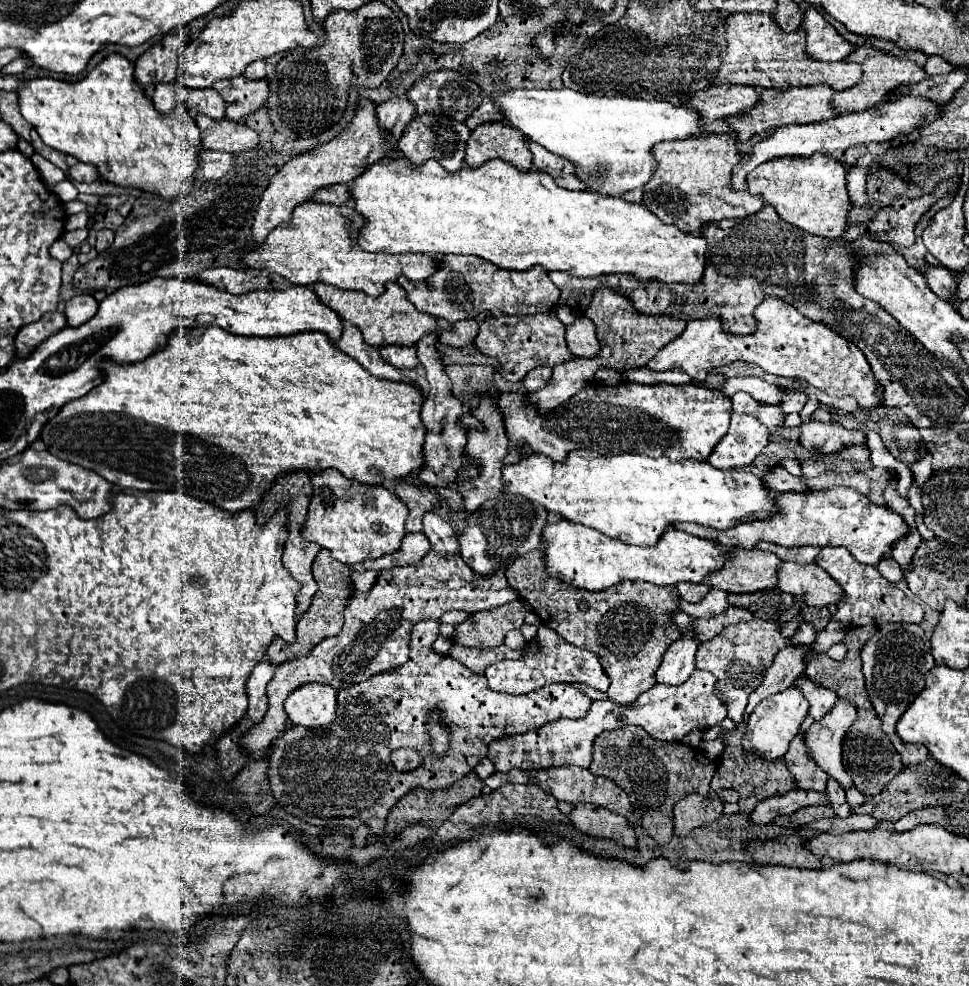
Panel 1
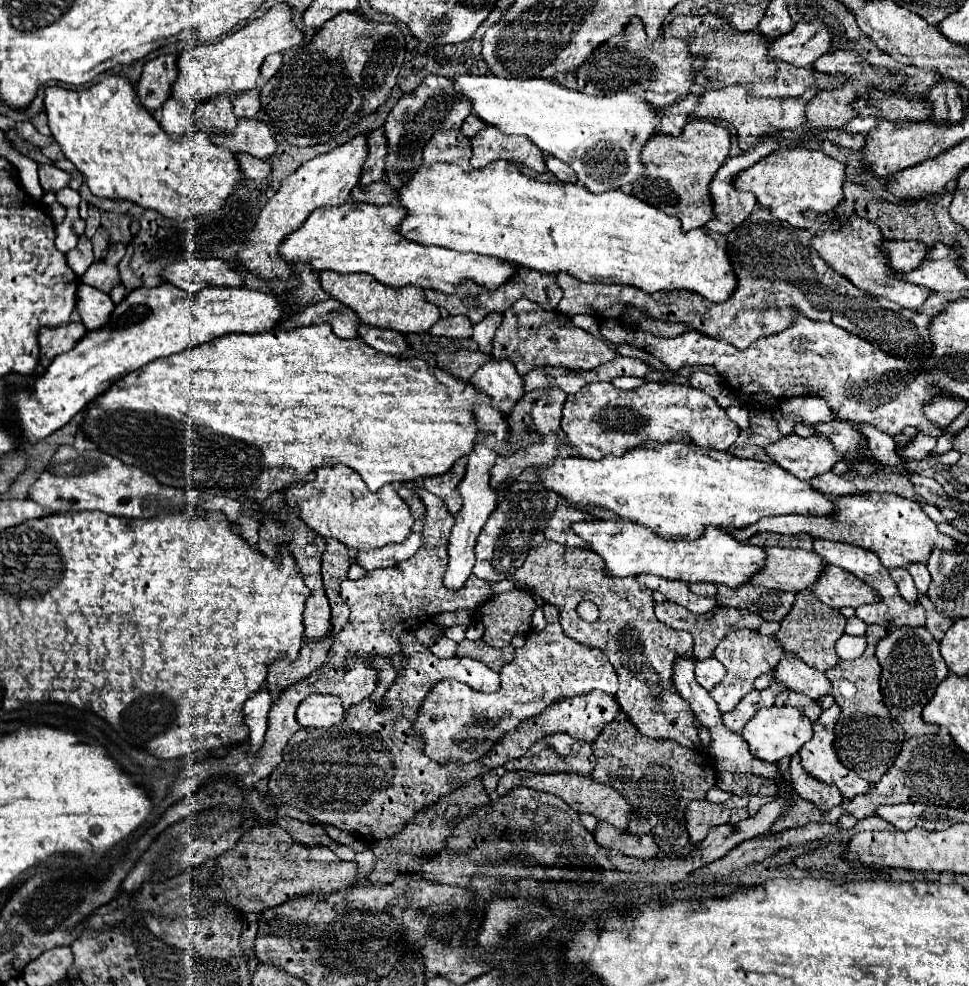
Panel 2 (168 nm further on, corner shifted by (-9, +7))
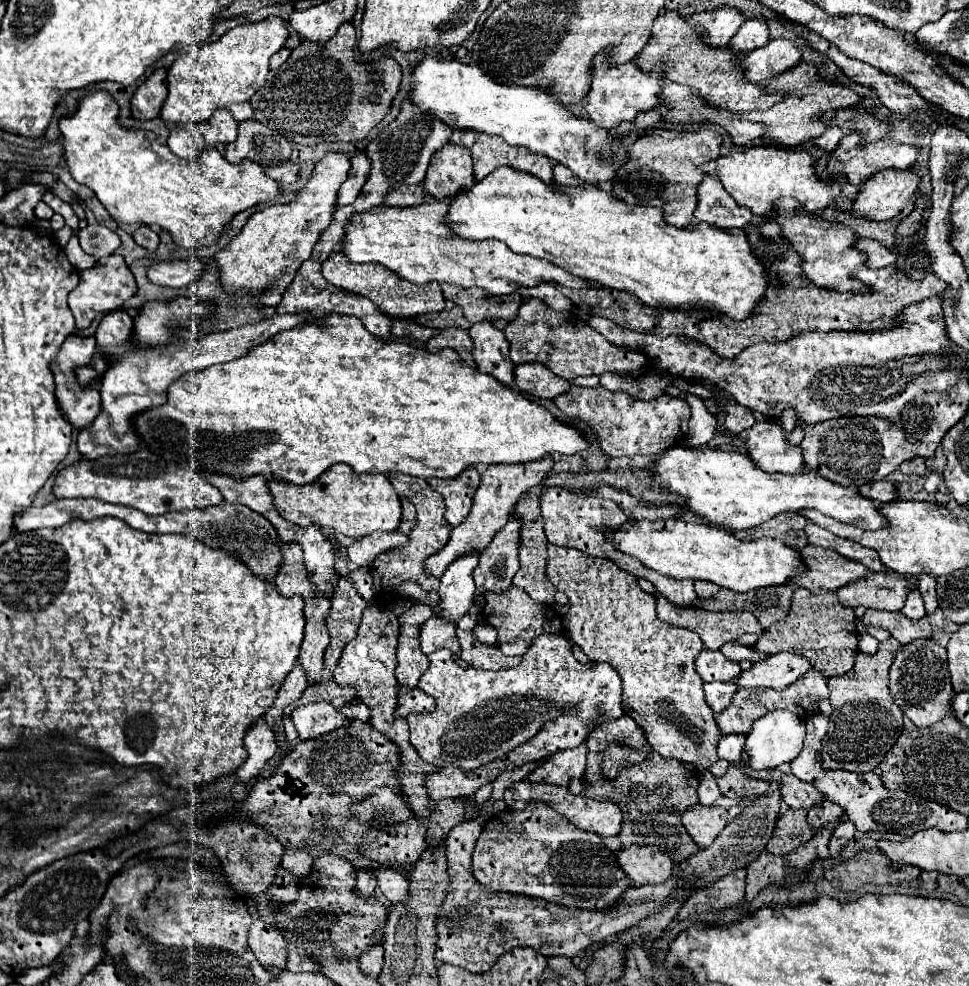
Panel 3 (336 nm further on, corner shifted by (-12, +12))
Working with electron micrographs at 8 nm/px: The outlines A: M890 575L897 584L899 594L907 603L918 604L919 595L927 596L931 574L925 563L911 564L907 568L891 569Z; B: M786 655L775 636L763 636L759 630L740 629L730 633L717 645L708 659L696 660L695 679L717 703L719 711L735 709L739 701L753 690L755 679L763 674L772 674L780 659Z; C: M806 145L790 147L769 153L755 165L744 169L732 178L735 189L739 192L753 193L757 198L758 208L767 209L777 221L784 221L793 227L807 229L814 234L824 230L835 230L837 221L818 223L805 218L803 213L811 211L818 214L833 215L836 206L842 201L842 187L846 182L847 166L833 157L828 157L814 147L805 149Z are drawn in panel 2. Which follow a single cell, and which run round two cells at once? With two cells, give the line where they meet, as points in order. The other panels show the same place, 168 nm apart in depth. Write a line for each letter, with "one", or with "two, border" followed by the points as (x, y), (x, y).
A: two, border (906, 568), (913, 581), (919, 594)
B: two, border (711, 656), (714, 656), (722, 664), (725, 674), (709, 692)
C: one

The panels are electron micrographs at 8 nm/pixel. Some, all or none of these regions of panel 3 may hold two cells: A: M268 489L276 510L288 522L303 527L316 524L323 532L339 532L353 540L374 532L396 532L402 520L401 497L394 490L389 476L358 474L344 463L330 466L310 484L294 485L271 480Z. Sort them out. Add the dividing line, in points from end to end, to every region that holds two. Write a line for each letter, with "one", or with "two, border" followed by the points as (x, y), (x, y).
A: one

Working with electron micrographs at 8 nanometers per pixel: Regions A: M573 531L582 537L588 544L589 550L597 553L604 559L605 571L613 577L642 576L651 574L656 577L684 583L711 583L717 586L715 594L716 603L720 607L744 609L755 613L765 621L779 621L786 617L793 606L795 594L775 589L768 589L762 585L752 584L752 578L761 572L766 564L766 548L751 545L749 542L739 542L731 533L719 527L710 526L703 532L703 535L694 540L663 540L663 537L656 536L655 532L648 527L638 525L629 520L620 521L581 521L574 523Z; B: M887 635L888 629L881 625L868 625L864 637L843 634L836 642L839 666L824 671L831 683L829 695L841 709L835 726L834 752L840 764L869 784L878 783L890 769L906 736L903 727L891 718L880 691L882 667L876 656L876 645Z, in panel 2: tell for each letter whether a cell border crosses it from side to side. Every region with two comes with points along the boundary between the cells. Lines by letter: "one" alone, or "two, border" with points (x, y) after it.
A: two, border (751, 584), (742, 584), (736, 588), (729, 588), (723, 585), (717, 586)
B: two, border (865, 636), (865, 650), (857, 658), (840, 660)

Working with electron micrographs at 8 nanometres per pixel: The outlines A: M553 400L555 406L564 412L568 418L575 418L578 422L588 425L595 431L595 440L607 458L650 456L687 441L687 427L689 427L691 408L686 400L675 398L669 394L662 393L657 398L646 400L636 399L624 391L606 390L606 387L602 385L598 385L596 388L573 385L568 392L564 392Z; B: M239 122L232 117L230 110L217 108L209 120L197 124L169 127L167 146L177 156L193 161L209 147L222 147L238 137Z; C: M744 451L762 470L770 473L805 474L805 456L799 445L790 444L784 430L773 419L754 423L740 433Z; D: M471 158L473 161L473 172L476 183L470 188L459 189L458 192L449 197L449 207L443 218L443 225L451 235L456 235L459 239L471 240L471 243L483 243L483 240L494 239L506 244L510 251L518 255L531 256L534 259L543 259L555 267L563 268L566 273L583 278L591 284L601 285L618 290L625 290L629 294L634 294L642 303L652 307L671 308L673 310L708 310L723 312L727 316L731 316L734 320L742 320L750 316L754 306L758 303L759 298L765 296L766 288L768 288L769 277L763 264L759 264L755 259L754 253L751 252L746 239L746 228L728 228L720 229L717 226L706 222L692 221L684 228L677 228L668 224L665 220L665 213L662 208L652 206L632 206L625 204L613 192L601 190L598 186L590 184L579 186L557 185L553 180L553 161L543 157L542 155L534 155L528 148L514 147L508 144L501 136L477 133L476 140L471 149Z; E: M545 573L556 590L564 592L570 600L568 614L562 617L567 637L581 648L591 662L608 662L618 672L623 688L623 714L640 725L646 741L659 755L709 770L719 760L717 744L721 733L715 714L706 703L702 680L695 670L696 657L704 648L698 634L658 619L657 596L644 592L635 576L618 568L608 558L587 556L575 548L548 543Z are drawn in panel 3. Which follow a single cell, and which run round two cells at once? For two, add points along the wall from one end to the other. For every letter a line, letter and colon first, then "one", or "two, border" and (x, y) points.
A: one
B: one
C: one
D: two, border (477, 181), (496, 167), (507, 165), (515, 169), (527, 171), (545, 183), (553, 183)
E: one

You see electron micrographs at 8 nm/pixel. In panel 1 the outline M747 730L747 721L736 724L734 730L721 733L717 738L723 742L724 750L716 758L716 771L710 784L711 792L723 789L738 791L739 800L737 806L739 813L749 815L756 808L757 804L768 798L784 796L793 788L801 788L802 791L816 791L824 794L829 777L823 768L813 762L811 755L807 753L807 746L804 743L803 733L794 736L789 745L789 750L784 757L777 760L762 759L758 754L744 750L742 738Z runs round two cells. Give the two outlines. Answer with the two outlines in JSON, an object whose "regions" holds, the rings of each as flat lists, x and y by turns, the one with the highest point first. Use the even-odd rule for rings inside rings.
{"regions":[[[743,721,736,724,734,730,721,733,717,737,723,742,724,750,716,758,716,771,713,774,710,787,711,792,723,789,738,791,739,800,737,801,737,806,739,807,739,813,749,815,757,804,763,800,768,800,768,798,788,794,793,788,797,787,797,783,795,783,794,776,788,770,783,757,777,758,777,760,766,760,755,754,754,751,748,752,744,750,742,738,746,730,747,721]],[[803,733,794,736,789,745,789,750,783,757,788,770,794,776,797,788,802,791,816,791,824,794,829,777,823,768,813,762,811,755,807,753,807,746,804,743]]]}

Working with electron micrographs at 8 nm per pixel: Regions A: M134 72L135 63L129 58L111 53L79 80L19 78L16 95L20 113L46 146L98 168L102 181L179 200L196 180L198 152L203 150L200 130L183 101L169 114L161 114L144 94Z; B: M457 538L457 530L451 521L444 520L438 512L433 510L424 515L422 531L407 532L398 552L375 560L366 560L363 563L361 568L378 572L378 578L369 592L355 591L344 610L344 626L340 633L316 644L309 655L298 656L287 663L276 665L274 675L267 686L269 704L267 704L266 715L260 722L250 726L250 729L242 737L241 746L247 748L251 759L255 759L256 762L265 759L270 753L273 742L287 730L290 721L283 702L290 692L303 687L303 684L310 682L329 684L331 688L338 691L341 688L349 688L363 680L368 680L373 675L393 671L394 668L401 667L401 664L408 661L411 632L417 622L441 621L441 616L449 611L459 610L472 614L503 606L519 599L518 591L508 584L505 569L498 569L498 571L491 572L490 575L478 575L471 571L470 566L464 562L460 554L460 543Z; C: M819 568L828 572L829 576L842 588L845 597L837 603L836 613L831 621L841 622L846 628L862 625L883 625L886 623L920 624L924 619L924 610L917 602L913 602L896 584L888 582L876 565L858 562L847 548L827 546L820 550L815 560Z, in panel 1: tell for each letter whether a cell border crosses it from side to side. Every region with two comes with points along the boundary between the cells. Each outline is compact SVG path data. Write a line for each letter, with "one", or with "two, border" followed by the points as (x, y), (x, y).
A: one
B: two, border (422, 531), (430, 544), (430, 548), (421, 560), (416, 563), (382, 569), (379, 573)
C: one

